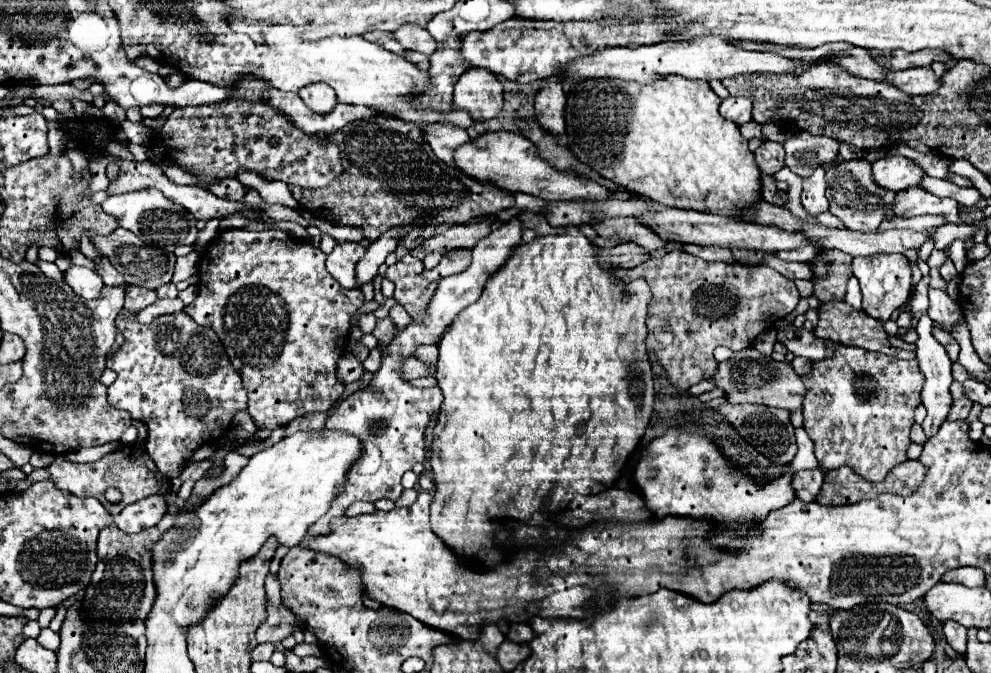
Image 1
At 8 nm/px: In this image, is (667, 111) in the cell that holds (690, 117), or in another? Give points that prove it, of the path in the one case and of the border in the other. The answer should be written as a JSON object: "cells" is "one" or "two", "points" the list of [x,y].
{"cells":"one","points":[[685,106]]}

